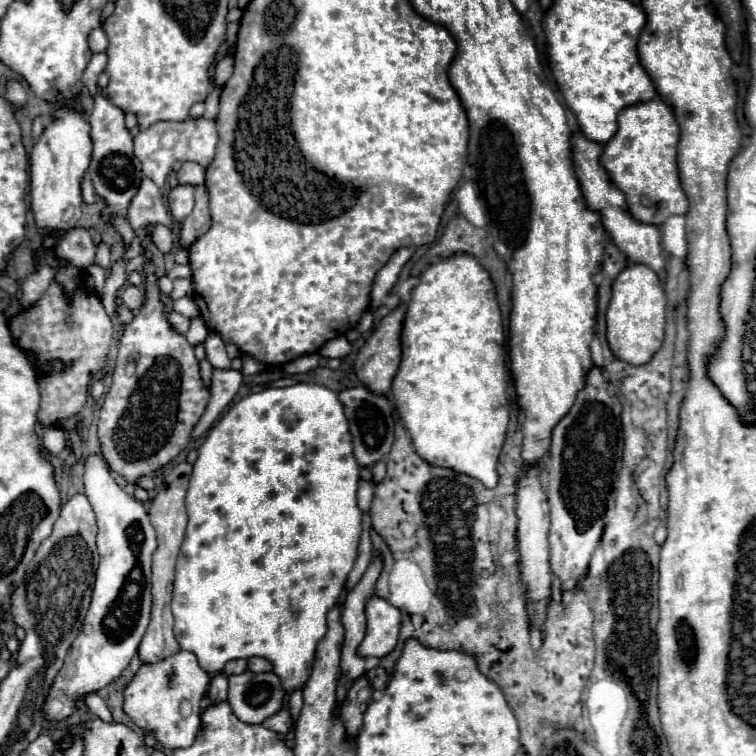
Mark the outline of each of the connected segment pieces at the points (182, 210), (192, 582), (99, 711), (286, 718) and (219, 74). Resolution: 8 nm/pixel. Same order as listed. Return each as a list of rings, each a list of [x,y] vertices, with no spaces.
[[[176,185],[168,193],[170,213],[176,221],[182,221],[192,213],[194,207],[194,185]]]
[[[298,383],[282,389],[264,389],[260,393],[252,393],[238,403],[234,403],[228,413],[210,429],[204,443],[198,449],[198,459],[194,463],[194,471],[190,477],[190,487],[186,493],[186,511],[188,525],[184,543],[176,563],[176,579],[172,593],[172,613],[174,613],[174,635],[182,649],[196,653],[200,667],[214,675],[222,671],[222,667],[232,659],[248,659],[248,657],[264,657],[274,665],[274,673],[282,683],[282,691],[292,695],[302,689],[310,677],[310,665],[314,661],[316,643],[326,633],[326,615],[338,603],[348,573],[356,561],[360,531],[362,531],[362,511],[356,505],[356,489],[358,489],[358,473],[360,467],[352,453],[352,441],[348,431],[348,421],[344,417],[344,407],[338,399],[338,393],[330,391],[322,385],[306,385]]]
[[[90,693],[90,697],[86,697],[86,701],[84,701],[86,705],[88,705],[88,709],[90,709],[90,713],[92,715],[96,715],[96,717],[100,717],[102,721],[106,721],[106,723],[112,723],[114,719],[112,719],[112,713],[110,713],[110,709],[106,707],[106,703],[98,697],[98,693]]]
[[[284,705],[274,717],[268,717],[268,719],[264,719],[262,721],[262,725],[266,727],[266,729],[272,729],[272,731],[276,731],[276,733],[286,733],[290,727],[292,727],[292,719],[290,719],[290,713],[288,713],[288,707]]]
[[[224,57],[218,65],[216,65],[216,83],[214,85],[218,85],[218,87],[222,87],[228,79],[230,79],[230,75],[232,75],[232,69],[234,69],[234,59],[232,57]]]

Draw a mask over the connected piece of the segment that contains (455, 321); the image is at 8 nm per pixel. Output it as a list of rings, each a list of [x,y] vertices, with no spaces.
[[[454,255],[444,261],[438,261],[430,265],[422,275],[420,283],[412,289],[412,297],[408,301],[408,311],[404,319],[404,329],[402,329],[402,363],[400,369],[392,381],[392,395],[394,395],[394,405],[412,437],[412,443],[416,447],[416,453],[424,459],[430,461],[430,465],[442,465],[446,469],[454,469],[456,473],[466,473],[468,477],[474,477],[482,481],[488,489],[496,487],[498,483],[498,455],[502,451],[502,443],[506,437],[508,429],[508,411],[502,411],[502,407],[508,407],[508,397],[506,397],[506,349],[504,349],[504,327],[502,327],[502,315],[498,309],[496,301],[496,291],[492,285],[492,279],[488,271],[472,257],[472,255]]]

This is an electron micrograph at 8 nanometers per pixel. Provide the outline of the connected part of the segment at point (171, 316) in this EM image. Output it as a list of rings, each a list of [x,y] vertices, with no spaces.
[[[172,311],[172,313],[168,313],[168,321],[172,323],[172,327],[174,327],[178,333],[186,333],[186,331],[188,331],[188,327],[190,327],[190,321],[192,321],[192,319],[182,317],[180,313]]]

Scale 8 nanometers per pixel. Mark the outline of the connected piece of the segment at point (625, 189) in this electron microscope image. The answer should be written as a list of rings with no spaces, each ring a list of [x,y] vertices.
[[[662,99],[626,107],[618,115],[618,131],[604,145],[602,167],[608,171],[612,183],[626,195],[626,205],[636,221],[660,225],[668,217],[688,211],[688,199],[682,191],[676,167],[678,137],[678,123]]]

